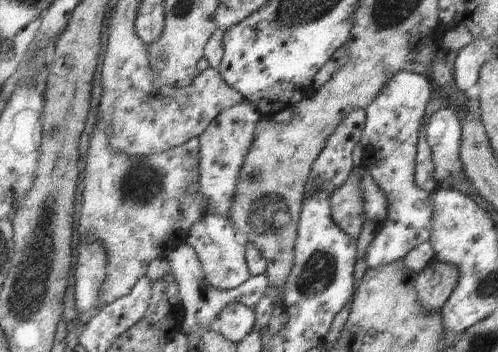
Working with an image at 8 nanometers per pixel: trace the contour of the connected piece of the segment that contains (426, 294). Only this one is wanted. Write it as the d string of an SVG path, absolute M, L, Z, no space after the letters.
M438 259L429 262L418 272L414 281L417 301L423 309L440 310L457 285L458 269Z

